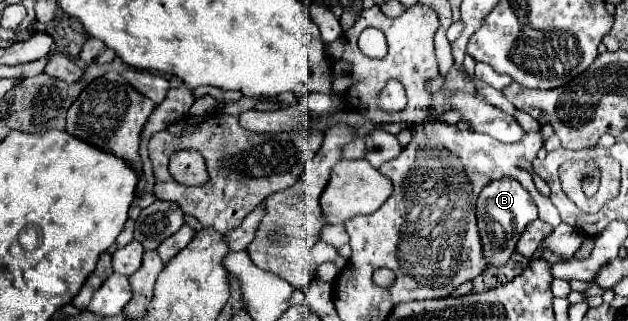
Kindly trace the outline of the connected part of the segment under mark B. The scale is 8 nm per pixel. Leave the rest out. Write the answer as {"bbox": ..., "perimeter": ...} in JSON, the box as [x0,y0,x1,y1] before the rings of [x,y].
{"bbox":[477,178,537,266],"perimeter":[[[501,178],[487,184],[487,188],[479,194],[477,200],[477,224],[483,240],[483,250],[489,266],[501,266],[509,262],[515,252],[515,242],[529,222],[537,218],[537,204],[531,198],[529,190],[525,190],[515,178]]]}

